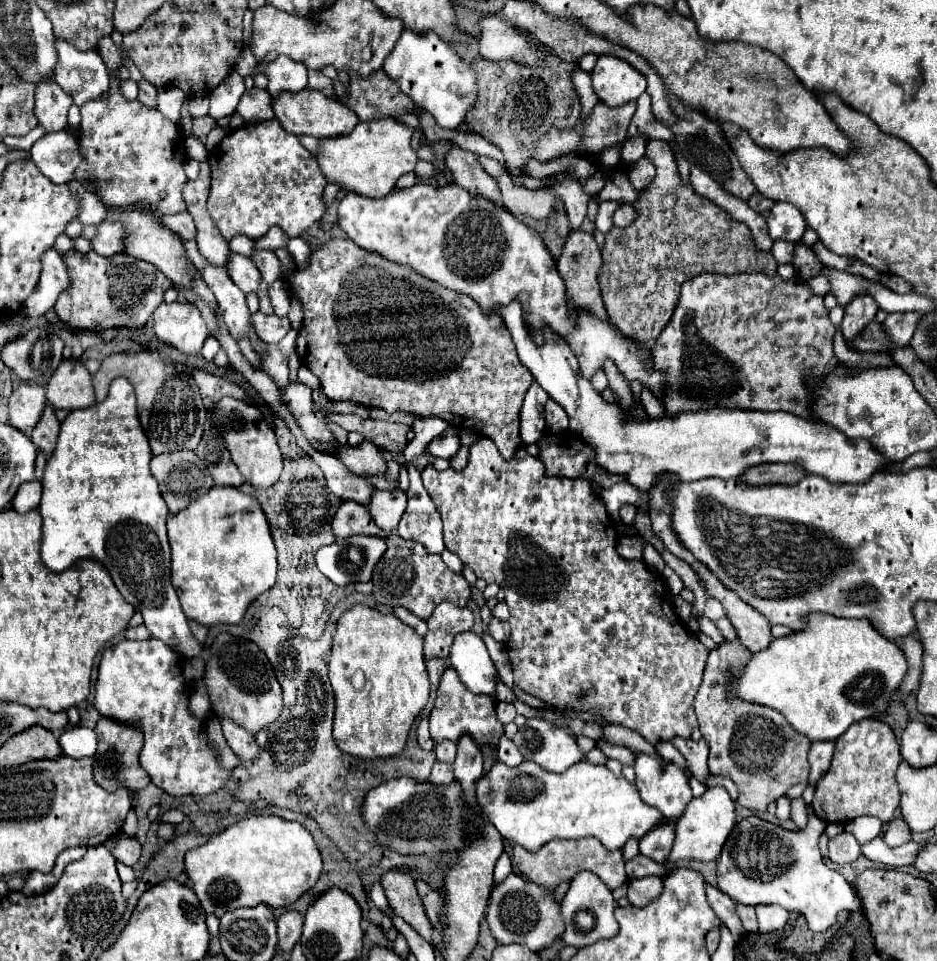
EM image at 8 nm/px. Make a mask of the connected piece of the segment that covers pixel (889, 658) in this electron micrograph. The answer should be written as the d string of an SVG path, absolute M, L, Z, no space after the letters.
M807 614L803 622L803 630L777 638L769 644L769 648L757 652L747 664L745 674L739 680L733 680L731 694L747 702L757 702L779 710L789 726L795 732L807 736L811 742L835 740L851 724L887 712L889 702L907 674L907 660L903 658L903 650L899 650L893 640L885 638L867 618L845 620L827 614Z

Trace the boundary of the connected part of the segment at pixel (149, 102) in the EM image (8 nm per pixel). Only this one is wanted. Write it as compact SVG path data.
M141 78L137 84L139 84L139 100L141 100L145 106L155 108L155 94L157 94L157 88L155 88L151 82L147 82L145 78Z

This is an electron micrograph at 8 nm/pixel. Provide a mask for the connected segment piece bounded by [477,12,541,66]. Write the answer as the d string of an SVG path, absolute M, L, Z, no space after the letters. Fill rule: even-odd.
M483 14L479 34L479 54L489 60L515 60L519 64L539 64L541 56L529 46L529 40L513 30L511 22L499 14Z

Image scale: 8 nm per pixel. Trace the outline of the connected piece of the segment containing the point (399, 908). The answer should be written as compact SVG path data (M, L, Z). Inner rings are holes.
M391 870L385 872L381 878L381 884L385 888L387 900L391 908L401 916L405 922L409 922L427 942L433 942L433 926L425 914L423 902L417 894L415 880L411 878L409 872L401 870Z

